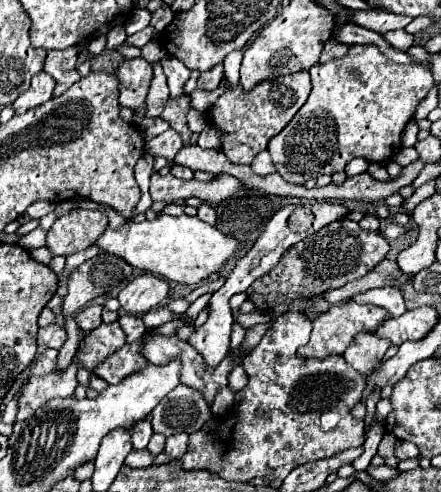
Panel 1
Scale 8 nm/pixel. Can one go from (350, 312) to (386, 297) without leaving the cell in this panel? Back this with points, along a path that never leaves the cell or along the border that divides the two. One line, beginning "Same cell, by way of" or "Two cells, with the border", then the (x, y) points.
Two cells, with the border (353, 299), (357, 303), (360, 303), (361, 305), (374, 305), (379, 306), (380, 308), (385, 308), (391, 314), (391, 317)

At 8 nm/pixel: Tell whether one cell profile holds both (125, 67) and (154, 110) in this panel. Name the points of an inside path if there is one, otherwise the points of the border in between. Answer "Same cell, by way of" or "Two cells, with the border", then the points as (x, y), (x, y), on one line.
Two cells, with the border (146, 112), (146, 98), (148, 97), (148, 92), (152, 80), (154, 79), (153, 68), (151, 63)

